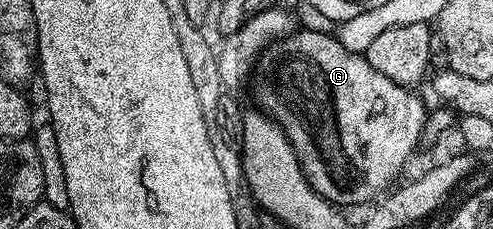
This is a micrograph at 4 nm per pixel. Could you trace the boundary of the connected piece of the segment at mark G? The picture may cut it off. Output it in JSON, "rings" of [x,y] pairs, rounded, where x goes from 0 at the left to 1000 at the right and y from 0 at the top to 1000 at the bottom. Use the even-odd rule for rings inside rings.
{"rings":[[[611,118],[588,144],[584,162],[574,162],[570,175],[558,179],[552,197],[531,214],[527,249],[521,253],[519,284],[513,288],[509,371],[511,354],[513,424],[521,437],[519,472],[546,511],[582,590],[582,607],[598,659],[598,677],[606,694],[611,738],[619,755],[619,777],[627,790],[633,825],[647,856],[675,882],[686,904],[732,895],[738,878],[748,878],[746,886],[763,882],[799,803],[795,790],[811,764],[813,734],[828,712],[830,681],[838,668],[838,646],[852,624],[854,576],[860,585],[866,563],[866,472],[862,476],[860,450],[838,410],[844,402],[836,384],[785,345],[785,328],[777,328],[777,310],[761,310],[761,293],[753,293],[753,275],[744,275],[738,240],[708,223],[667,135],[651,140]]]}

